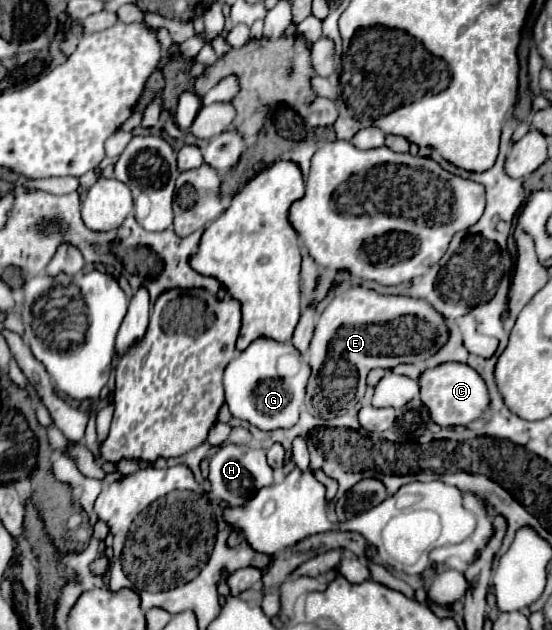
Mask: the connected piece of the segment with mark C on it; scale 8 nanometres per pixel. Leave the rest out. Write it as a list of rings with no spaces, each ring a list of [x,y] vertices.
[[[441,364],[437,368],[425,370],[421,374],[421,400],[431,412],[431,420],[443,428],[449,426],[467,426],[469,422],[483,416],[489,408],[489,392],[483,378],[467,364]]]

